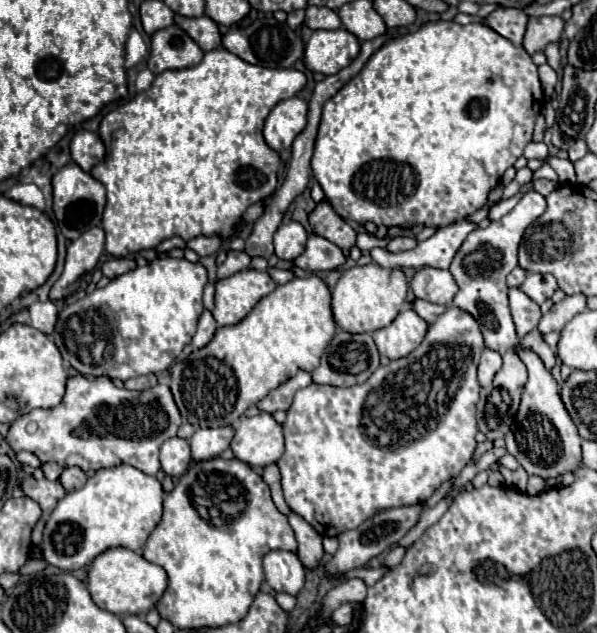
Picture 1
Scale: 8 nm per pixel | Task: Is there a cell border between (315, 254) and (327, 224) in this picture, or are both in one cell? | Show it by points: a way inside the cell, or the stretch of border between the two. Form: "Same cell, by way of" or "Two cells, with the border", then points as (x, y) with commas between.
Two cells, with the border (314, 234), (328, 239), (328, 241), (335, 243), (340, 249), (347, 252)

